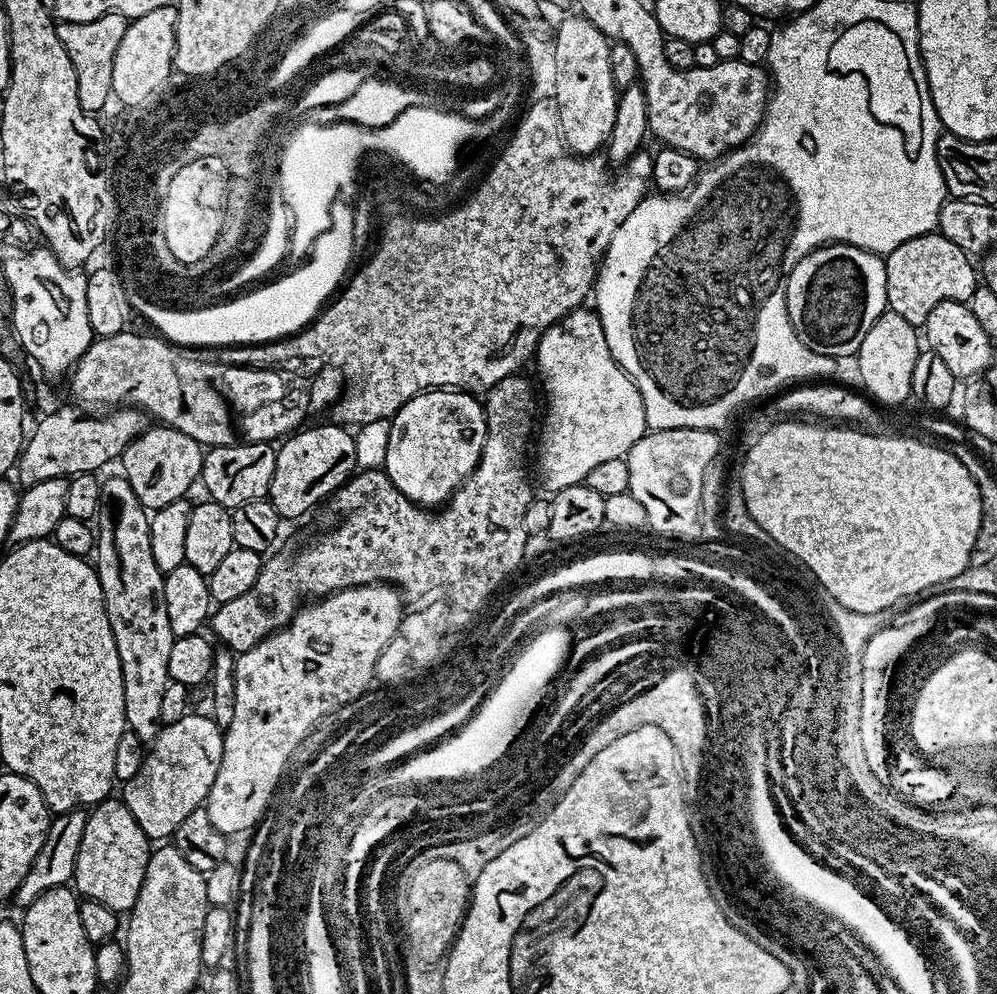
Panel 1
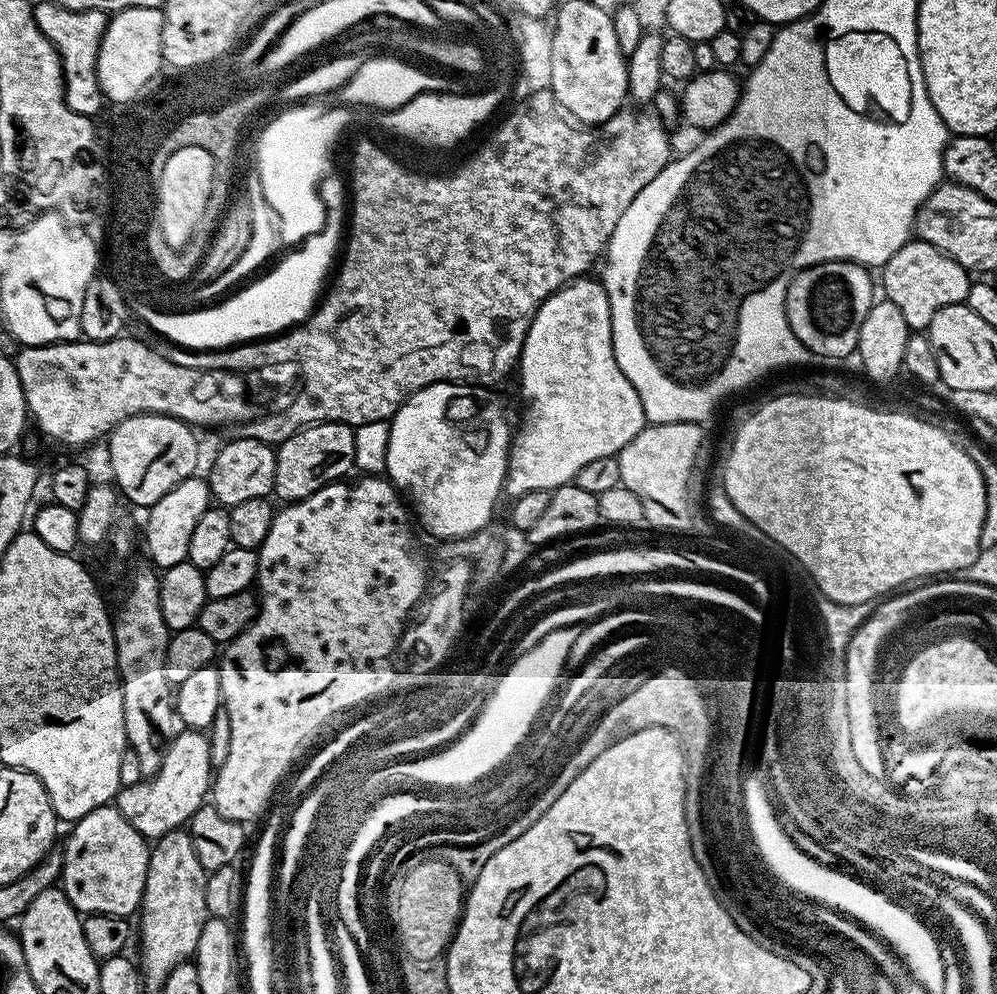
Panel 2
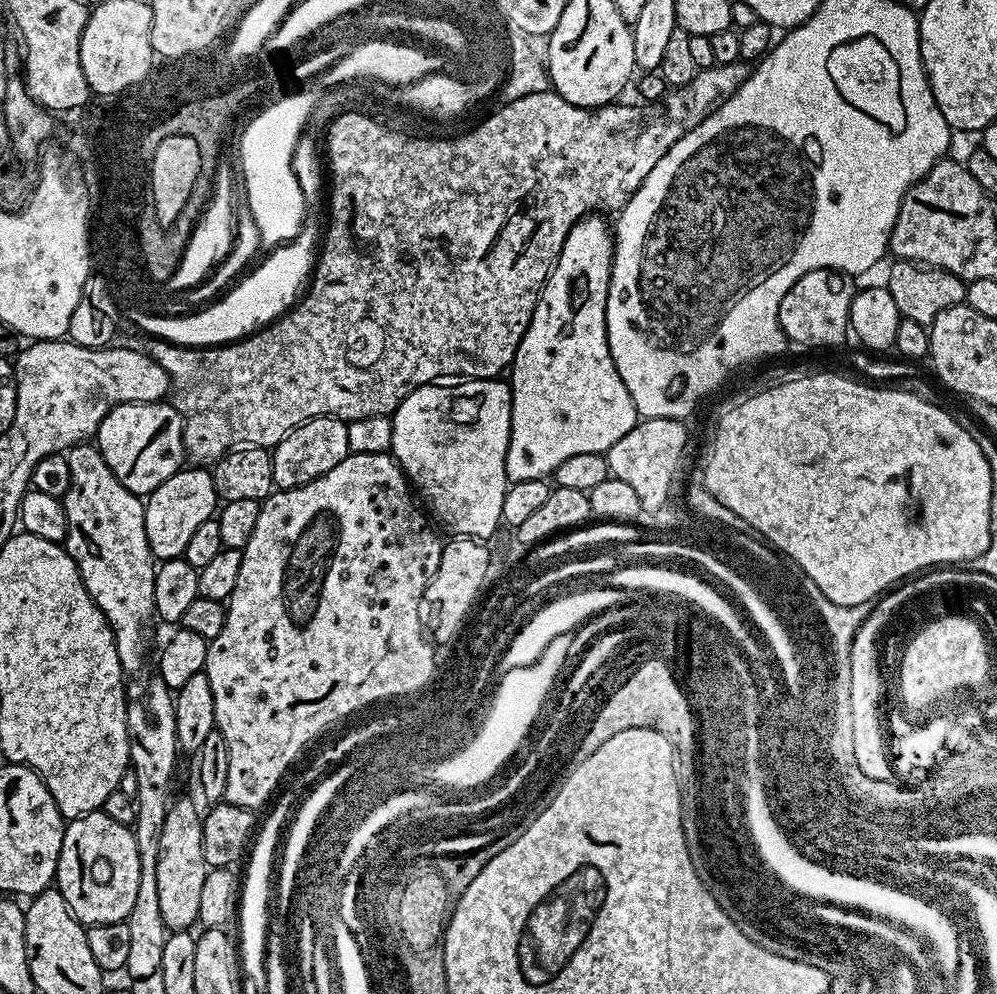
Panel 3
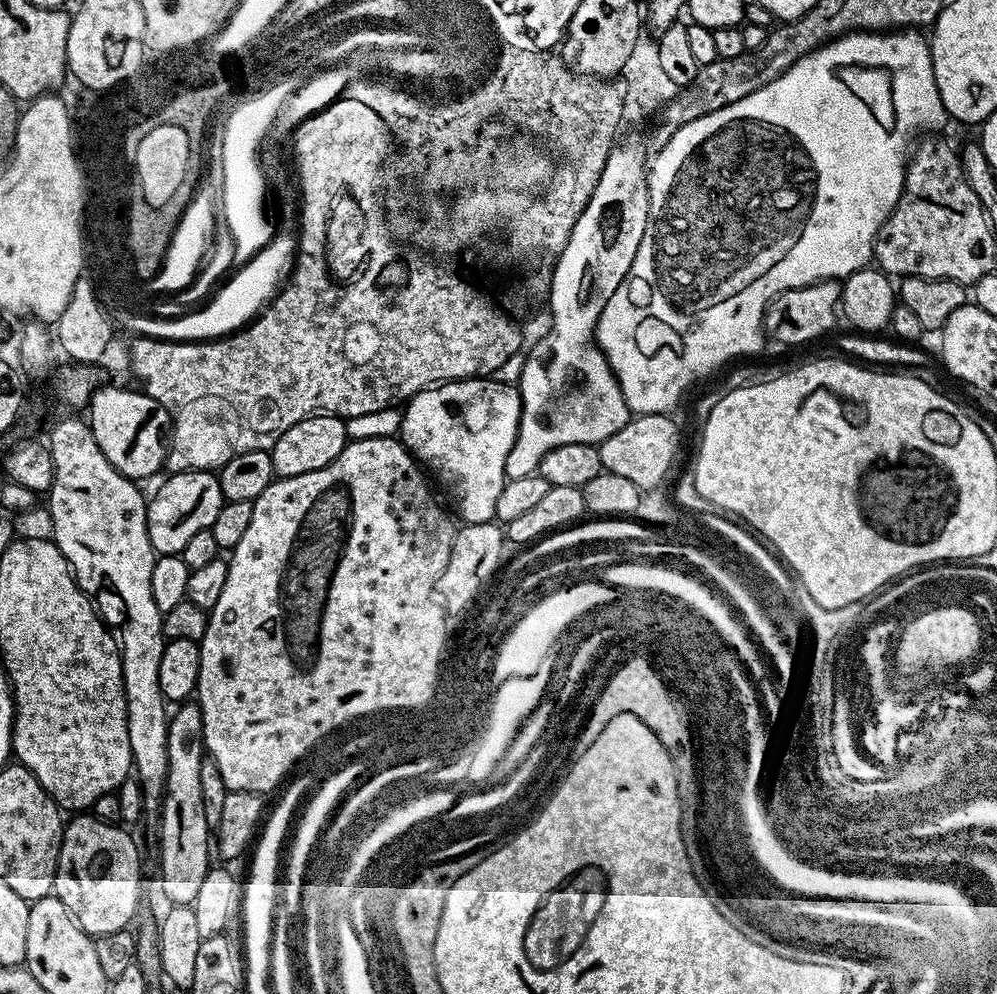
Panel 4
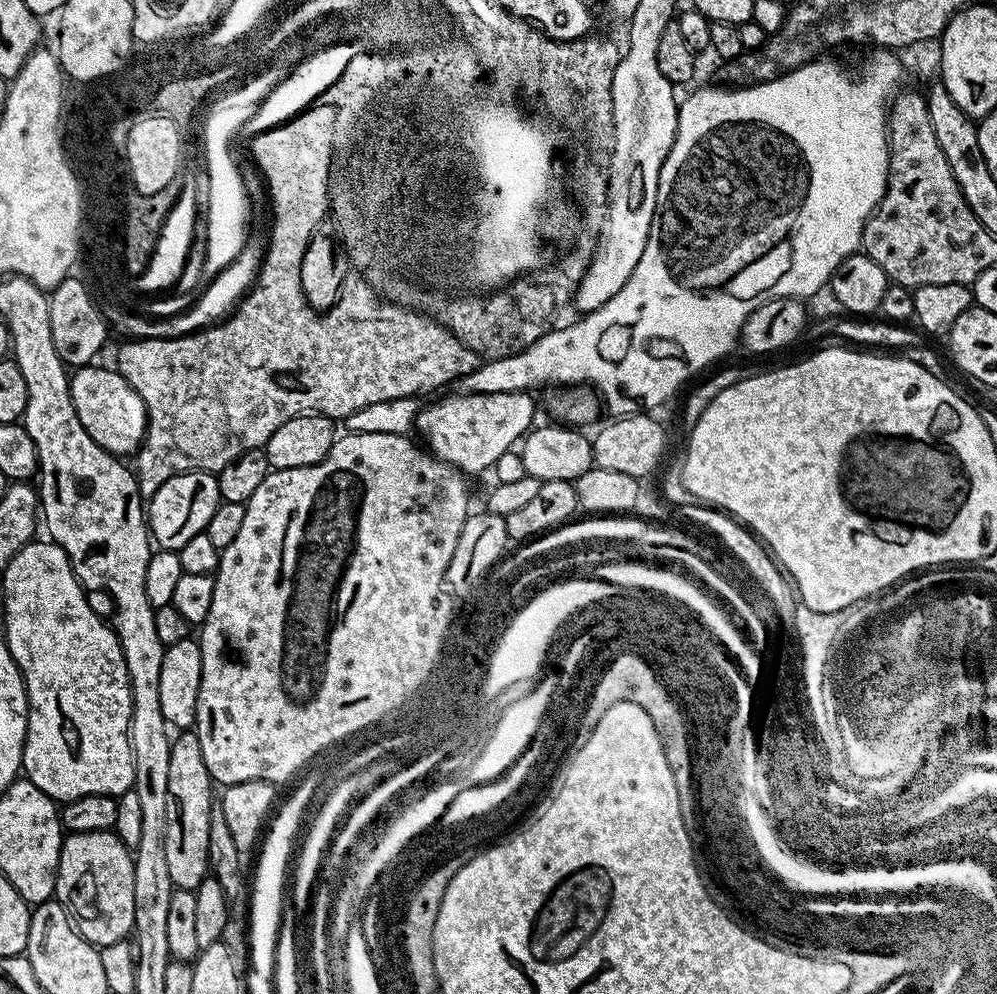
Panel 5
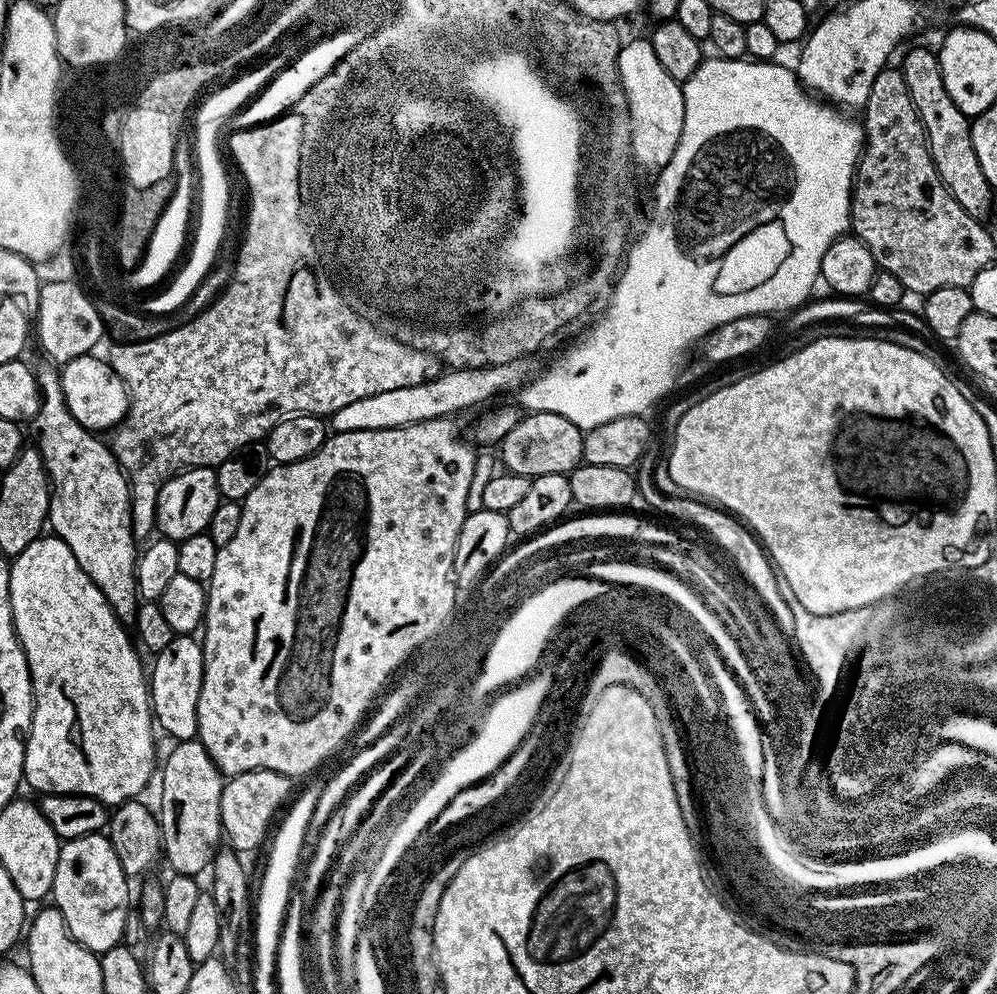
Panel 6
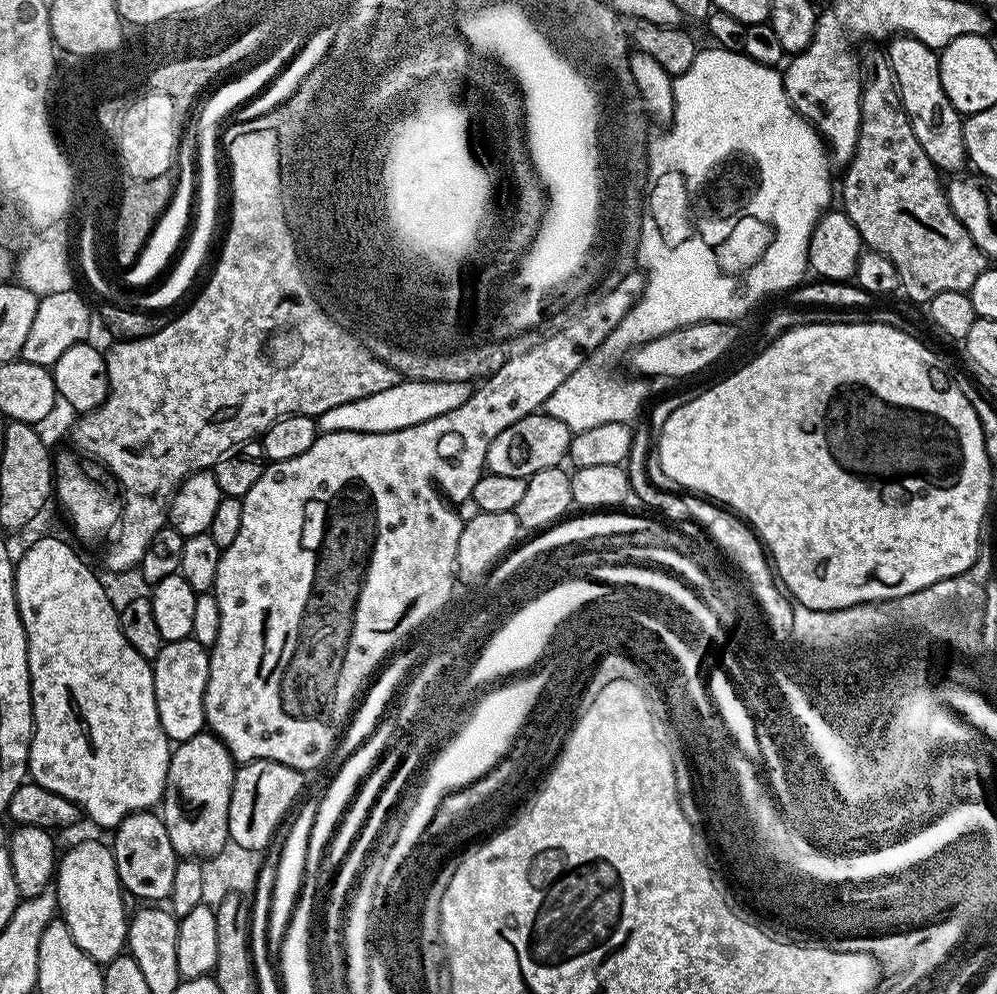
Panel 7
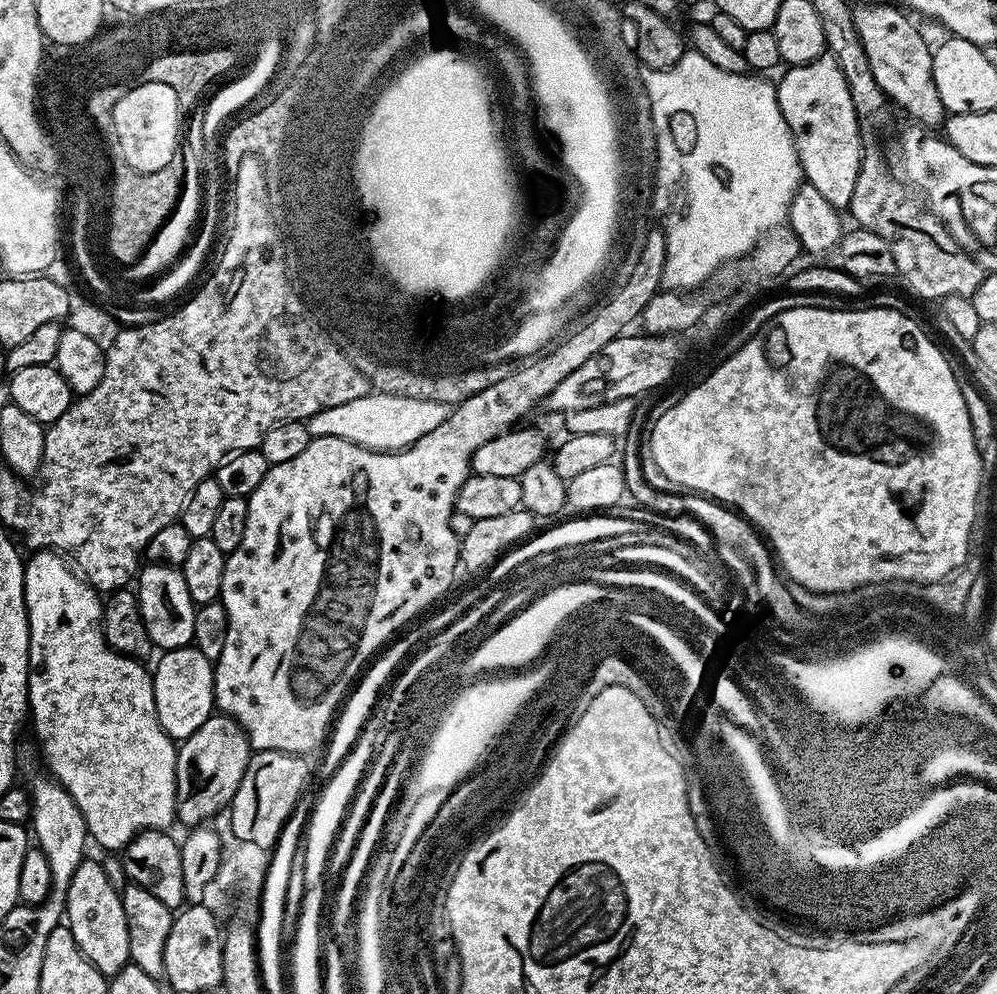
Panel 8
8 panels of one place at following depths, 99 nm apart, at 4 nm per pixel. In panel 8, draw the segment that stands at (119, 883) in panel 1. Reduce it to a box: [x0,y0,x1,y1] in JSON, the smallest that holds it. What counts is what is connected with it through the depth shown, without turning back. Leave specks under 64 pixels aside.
[66,858,130,978]

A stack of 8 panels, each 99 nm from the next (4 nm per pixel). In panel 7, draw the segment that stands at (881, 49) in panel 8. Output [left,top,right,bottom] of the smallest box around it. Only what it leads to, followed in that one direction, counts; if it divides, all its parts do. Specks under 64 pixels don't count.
[886,36,968,174]

